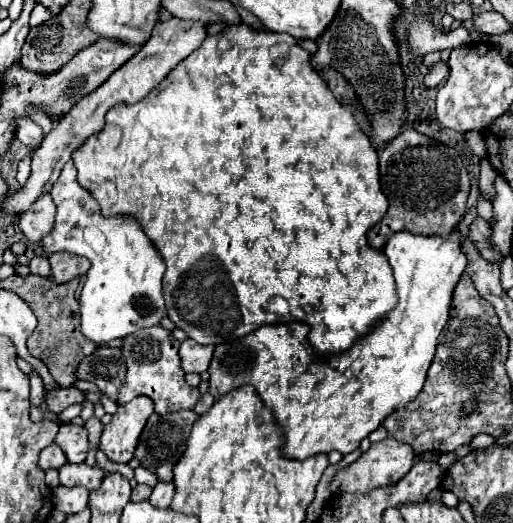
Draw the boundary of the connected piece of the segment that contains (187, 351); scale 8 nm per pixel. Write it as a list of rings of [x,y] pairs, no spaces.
[[[184,340],[180,346],[180,358],[182,358],[182,370],[188,372],[206,372],[212,360],[214,346],[208,344],[196,344],[194,340]]]

